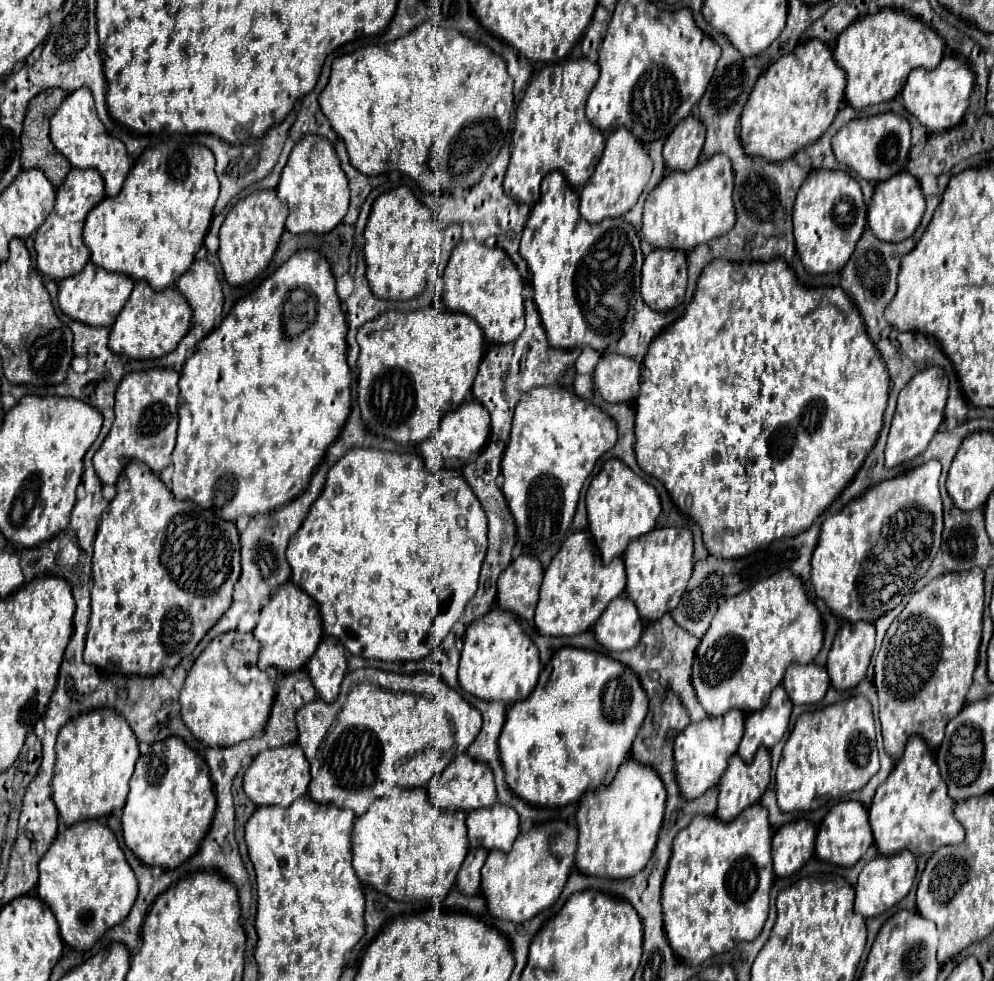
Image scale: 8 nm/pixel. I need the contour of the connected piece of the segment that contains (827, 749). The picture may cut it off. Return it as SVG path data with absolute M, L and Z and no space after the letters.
M851 697L817 713L803 713L791 731L775 773L777 803L783 813L809 811L851 791L859 791L879 769L875 725L867 697Z

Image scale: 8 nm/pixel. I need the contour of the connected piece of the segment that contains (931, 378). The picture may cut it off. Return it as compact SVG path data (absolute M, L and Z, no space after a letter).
M931 367L919 371L899 393L897 411L891 423L887 447L885 447L885 467L895 467L903 461L909 461L925 451L931 437L937 433L943 423L943 409L947 401L947 379L943 377L941 367Z

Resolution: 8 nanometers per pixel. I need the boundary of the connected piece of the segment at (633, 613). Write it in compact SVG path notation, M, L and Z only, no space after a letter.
M619 595L609 603L603 615L593 625L595 639L609 651L625 651L639 643L643 621L627 595Z

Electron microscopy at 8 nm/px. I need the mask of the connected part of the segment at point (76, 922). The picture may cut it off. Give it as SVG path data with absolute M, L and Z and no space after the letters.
M81 821L67 827L65 833L61 833L41 857L37 895L45 899L45 903L55 913L63 941L75 951L89 951L107 933L107 929L125 921L137 899L137 881L133 879L133 871L127 865L111 829L99 821Z

